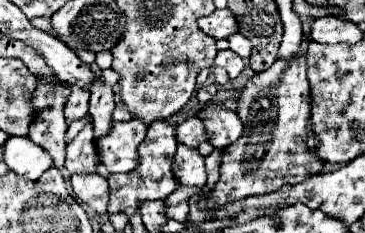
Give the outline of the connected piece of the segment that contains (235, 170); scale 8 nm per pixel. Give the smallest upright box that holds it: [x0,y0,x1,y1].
[199,35,323,207]

